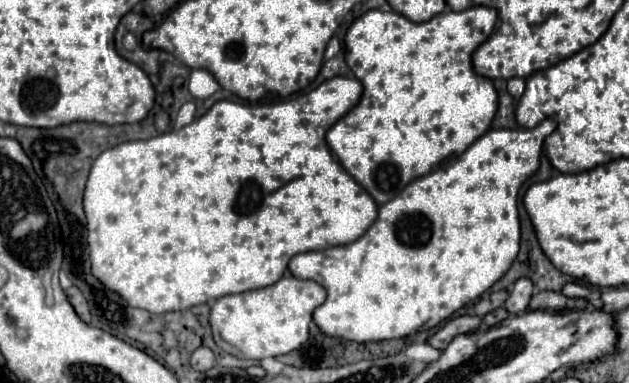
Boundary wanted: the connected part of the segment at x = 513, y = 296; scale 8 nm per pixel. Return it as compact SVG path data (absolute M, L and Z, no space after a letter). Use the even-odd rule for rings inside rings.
M522 277L522 279L518 279L518 281L514 283L514 287L512 287L512 291L510 291L510 297L506 299L506 305L504 305L504 307L506 307L508 313L512 313L512 315L524 313L524 311L528 309L528 305L530 305L532 295L534 295L534 285L532 285L532 281L526 279L526 277Z

